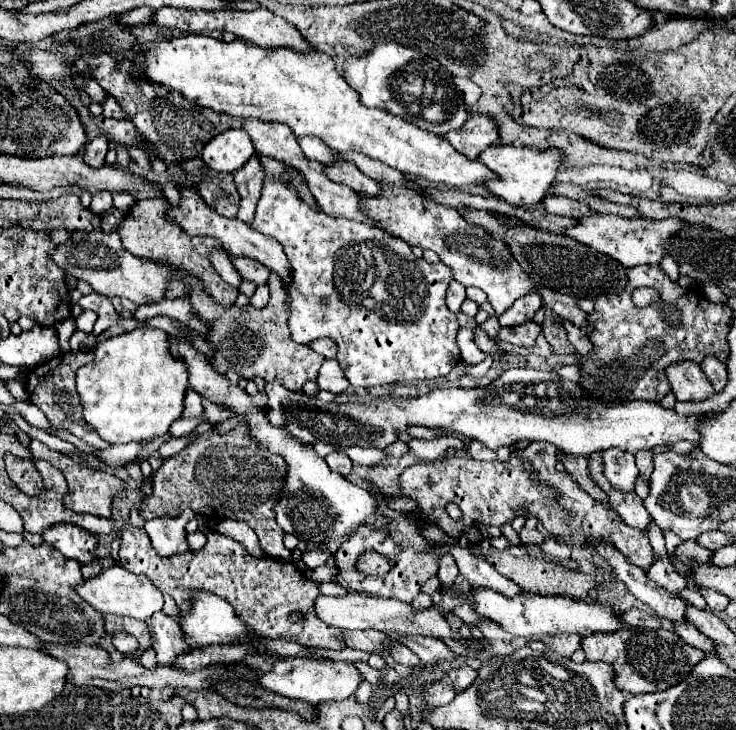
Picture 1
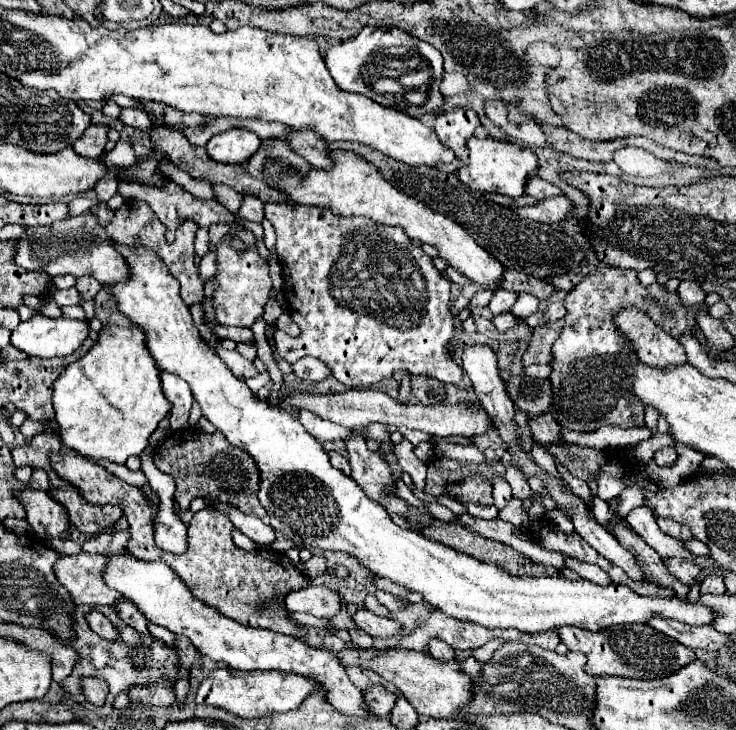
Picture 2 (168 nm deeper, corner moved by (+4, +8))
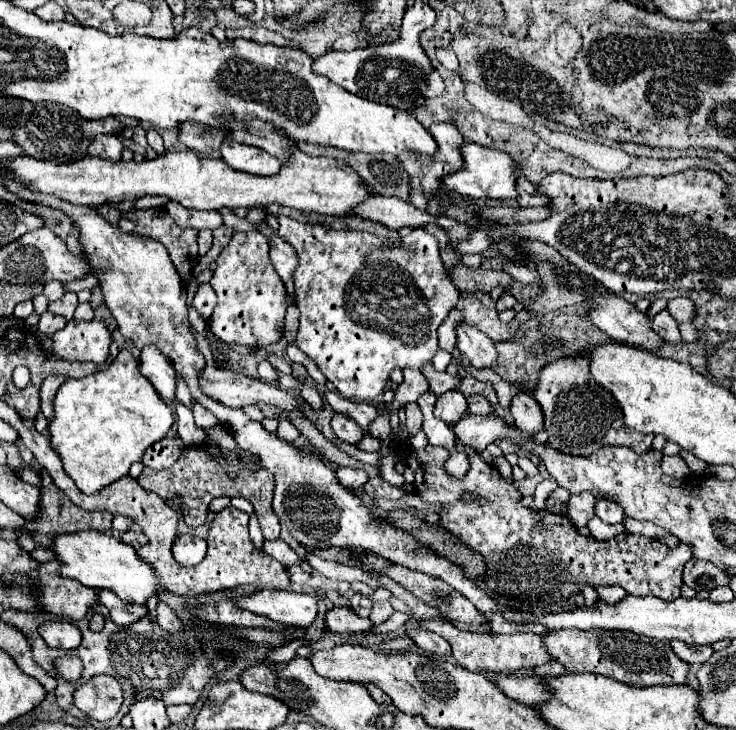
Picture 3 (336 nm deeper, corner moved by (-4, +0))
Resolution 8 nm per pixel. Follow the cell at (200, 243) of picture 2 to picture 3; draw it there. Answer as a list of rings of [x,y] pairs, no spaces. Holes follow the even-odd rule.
[[[200,230],[198,232],[198,250],[200,250],[200,256],[204,256],[210,246],[212,246],[212,230]]]

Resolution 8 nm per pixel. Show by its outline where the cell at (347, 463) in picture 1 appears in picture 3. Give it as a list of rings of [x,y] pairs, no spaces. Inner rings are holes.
[[[338,468],[336,476],[342,486],[360,490],[368,482],[368,474],[364,470],[354,470],[354,468]]]

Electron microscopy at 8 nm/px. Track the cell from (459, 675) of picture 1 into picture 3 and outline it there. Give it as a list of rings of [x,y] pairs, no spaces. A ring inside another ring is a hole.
[[[412,626],[410,630],[406,630],[406,634],[416,642],[418,648],[422,648],[426,652],[432,652],[432,654],[438,654],[438,656],[450,656],[448,642],[442,636],[438,636],[434,632],[428,632],[420,626]]]

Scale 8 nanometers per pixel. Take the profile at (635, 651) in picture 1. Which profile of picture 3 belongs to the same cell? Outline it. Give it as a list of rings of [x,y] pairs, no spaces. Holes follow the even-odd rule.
[[[554,630],[542,634],[546,652],[558,660],[568,672],[592,672],[614,678],[630,686],[656,686],[656,684],[684,684],[688,664],[684,664],[670,648],[668,642],[658,642],[648,636],[622,632],[622,630]]]

